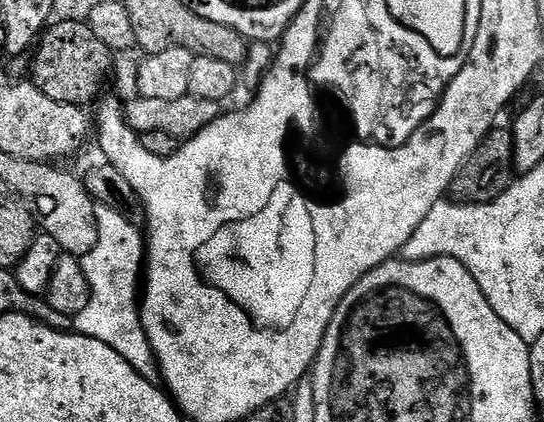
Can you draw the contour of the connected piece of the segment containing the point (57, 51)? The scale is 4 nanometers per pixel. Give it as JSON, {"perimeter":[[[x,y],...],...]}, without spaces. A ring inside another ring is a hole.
{"perimeter":[[[84,19],[61,20],[55,24],[40,37],[36,45],[37,61],[33,64],[32,83],[40,92],[47,94],[47,98],[55,98],[55,102],[89,106],[93,99],[96,101],[102,95],[101,87],[113,68],[114,53],[103,46],[99,38],[95,38]]]}

